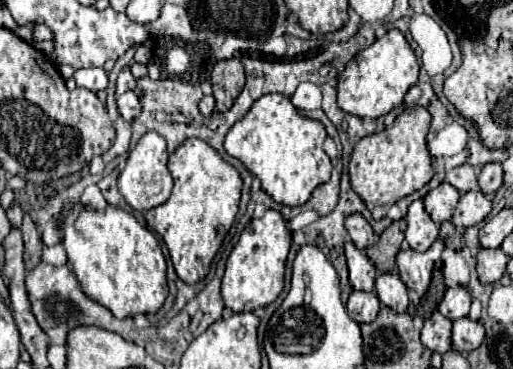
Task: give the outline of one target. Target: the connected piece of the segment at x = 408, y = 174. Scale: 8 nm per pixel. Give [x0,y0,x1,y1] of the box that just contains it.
[349,107,433,219]

